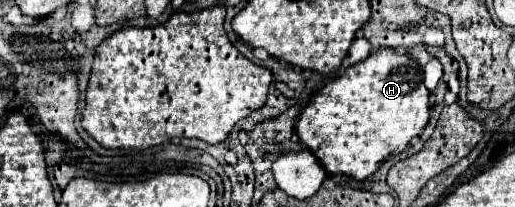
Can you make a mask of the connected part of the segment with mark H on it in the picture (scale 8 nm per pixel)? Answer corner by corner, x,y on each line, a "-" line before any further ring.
379,49
327,83
303,109
295,131
329,175
347,175
363,181
387,157
405,151
409,141
425,129
429,123
429,95
423,85
421,65
409,55

